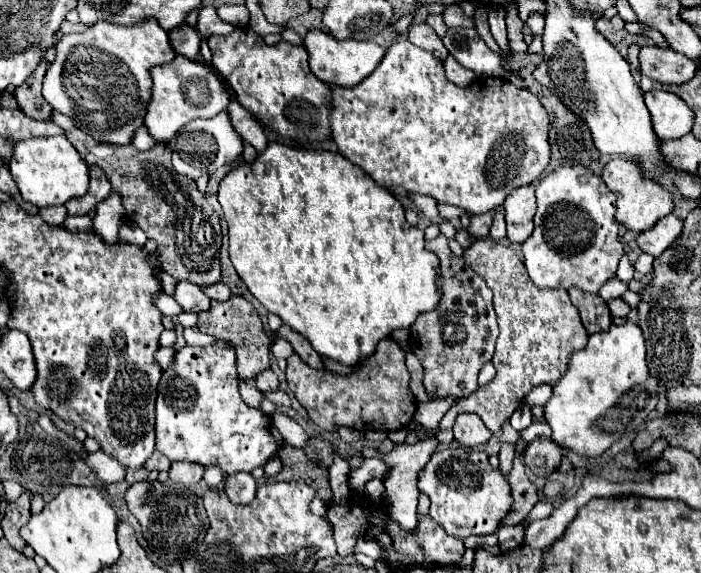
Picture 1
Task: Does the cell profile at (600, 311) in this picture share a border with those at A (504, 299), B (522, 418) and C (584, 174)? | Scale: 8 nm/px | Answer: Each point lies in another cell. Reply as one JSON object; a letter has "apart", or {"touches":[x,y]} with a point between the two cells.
{"A":{"touches":[578,313]},"B":"apart","C":{"touches":[582,289]}}

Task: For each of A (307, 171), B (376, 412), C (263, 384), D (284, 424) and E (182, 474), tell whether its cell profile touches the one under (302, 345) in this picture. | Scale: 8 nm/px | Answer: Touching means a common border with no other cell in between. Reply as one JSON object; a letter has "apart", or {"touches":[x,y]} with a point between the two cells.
{"A":{"touches":[303,336]},"B":{"touches":[306,362]},"C":"apart","D":"apart","E":"apart"}

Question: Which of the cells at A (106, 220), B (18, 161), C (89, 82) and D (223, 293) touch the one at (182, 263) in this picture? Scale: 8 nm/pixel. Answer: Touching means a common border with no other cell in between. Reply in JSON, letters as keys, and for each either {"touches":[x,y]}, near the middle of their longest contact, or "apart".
{"A":{"touches":[121,202]},"B":{"touches":[76,150]},"C":{"touches":[102,141]},"D":{"touches":[211,285]}}

